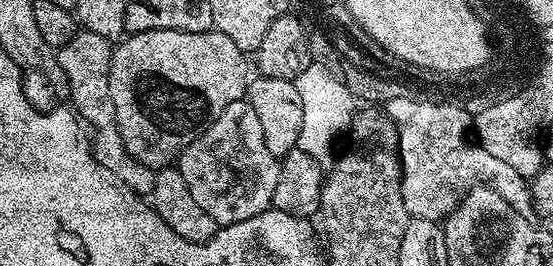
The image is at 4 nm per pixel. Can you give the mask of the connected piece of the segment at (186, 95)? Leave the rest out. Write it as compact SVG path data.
M151 29L150 31L138 31L122 38L113 48L111 101L115 101L115 117L117 118L115 126L117 132L123 137L123 145L127 149L127 153L131 153L131 157L135 157L135 161L143 161L143 165L154 169L168 167L174 161L180 160L181 152L186 151L214 123L219 117L219 113L223 113L223 109L227 109L227 105L246 98L251 74L249 75L249 67L245 64L245 59L247 59L246 52L241 51L239 45L235 45L235 41L231 41L231 37L227 37L215 29L203 33L183 33L179 29Z

